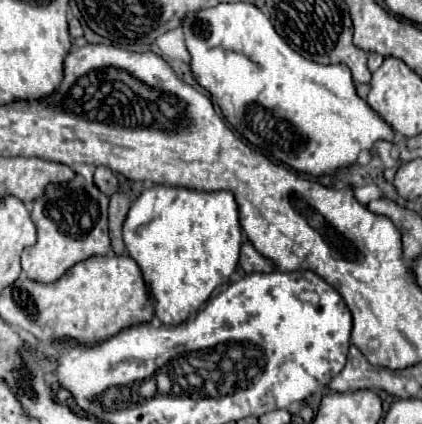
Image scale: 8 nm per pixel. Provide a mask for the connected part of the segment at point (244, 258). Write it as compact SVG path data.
M245 242L241 246L241 258L239 258L239 266L249 274L249 272L273 272L275 270L275 264L261 256L251 242Z

